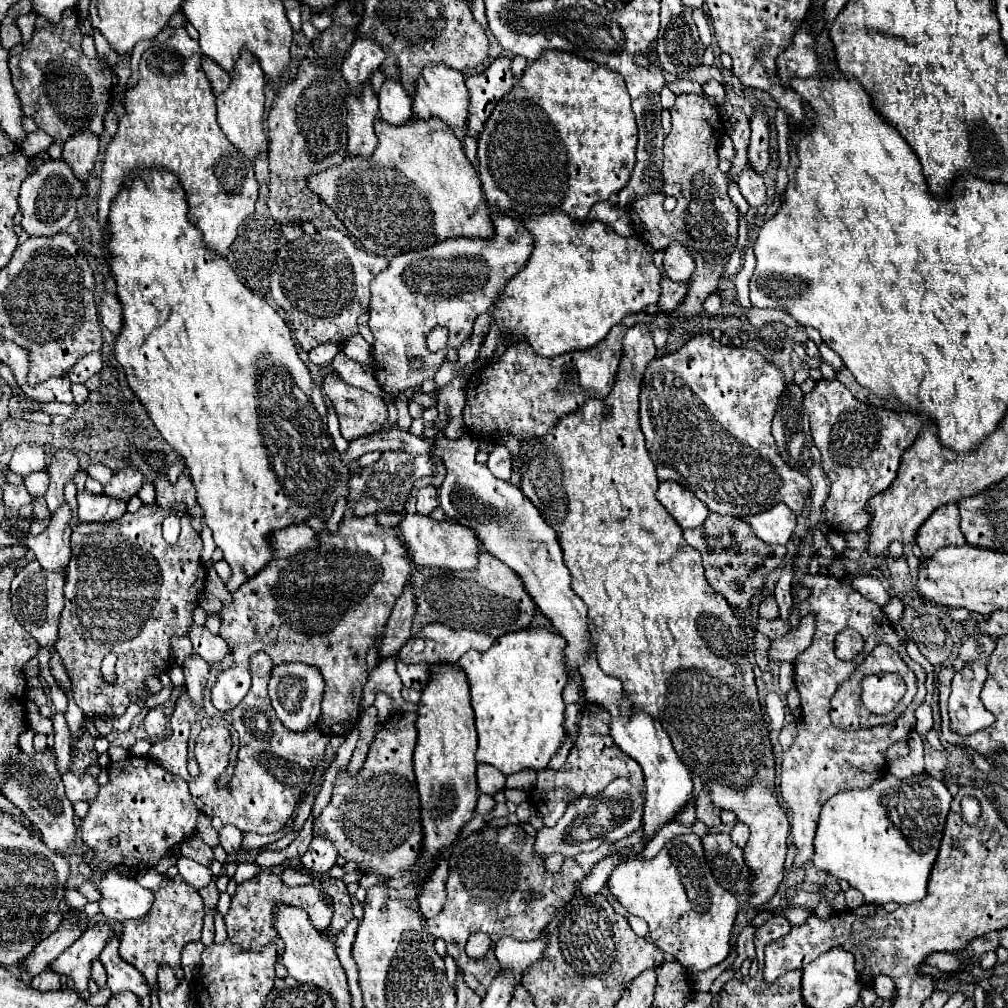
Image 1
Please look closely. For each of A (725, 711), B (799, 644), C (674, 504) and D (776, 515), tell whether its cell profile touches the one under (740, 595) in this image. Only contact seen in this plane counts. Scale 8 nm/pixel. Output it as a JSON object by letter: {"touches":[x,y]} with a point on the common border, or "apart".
{"A":{"touches":[705,575]},"B":"apart","C":{"touches":[699,525]},"D":{"touches":[759,537]}}

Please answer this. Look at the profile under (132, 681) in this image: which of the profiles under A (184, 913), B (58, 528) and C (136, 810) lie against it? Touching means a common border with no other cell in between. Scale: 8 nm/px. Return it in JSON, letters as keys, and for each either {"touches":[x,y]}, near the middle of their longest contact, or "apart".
{"A":"apart","B":{"touches":[70,553]},"C":"apart"}

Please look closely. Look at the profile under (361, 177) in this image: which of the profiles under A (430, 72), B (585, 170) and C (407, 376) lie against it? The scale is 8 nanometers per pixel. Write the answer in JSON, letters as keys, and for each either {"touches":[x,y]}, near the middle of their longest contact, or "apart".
{"A":{"touches":[440,119]},"B":{"touches":[481,185]},"C":{"touches":[451,238]}}

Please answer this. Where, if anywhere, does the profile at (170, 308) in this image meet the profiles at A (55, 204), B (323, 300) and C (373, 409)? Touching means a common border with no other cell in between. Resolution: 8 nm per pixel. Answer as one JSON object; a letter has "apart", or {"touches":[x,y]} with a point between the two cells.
{"A":"apart","B":{"touches":[235,272]},"C":{"touches":[323,395]}}

